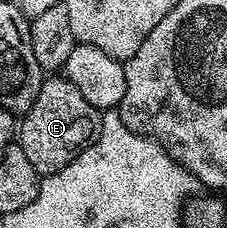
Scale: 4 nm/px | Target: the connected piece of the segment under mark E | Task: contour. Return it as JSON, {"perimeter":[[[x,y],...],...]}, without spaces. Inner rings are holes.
{"perimeter":[[[64,78],[42,79],[41,89],[31,106],[23,113],[19,124],[19,143],[23,154],[35,166],[38,177],[44,178],[63,170],[78,154],[92,144],[101,131],[102,113],[71,82]],[[58,79],[58,80],[57,80]],[[21,136],[21,137],[20,137]]]}

